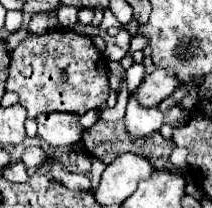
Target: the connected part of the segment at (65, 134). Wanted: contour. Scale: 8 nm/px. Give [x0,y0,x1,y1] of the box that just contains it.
[35,112,83,148]

